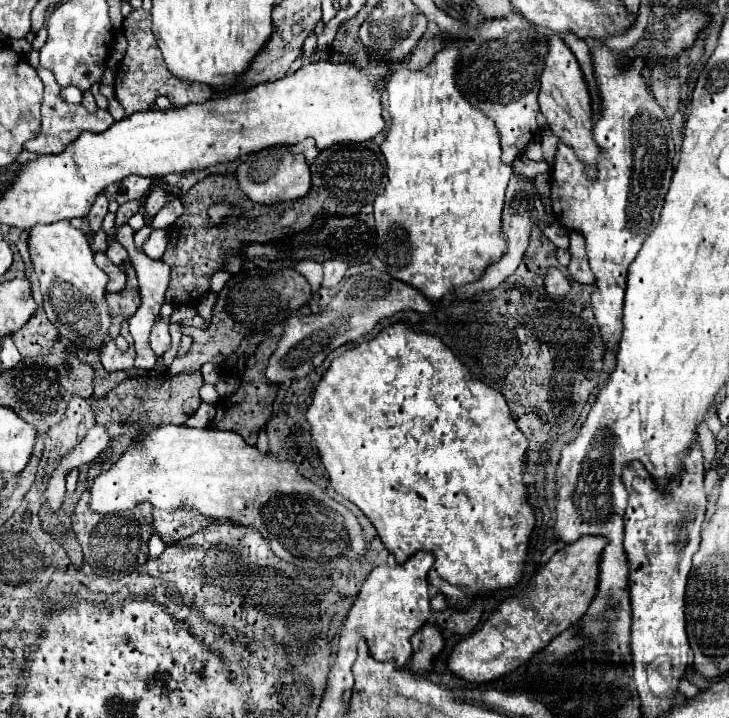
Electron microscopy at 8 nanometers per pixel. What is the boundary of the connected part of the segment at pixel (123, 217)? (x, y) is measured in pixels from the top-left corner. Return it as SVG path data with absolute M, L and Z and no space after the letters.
M136 200L136 202L126 202L126 204L122 204L122 206L118 208L118 212L116 212L116 226L120 226L120 224L126 224L126 222L130 220L130 216L134 216L136 212L140 212L140 208L142 208L142 200Z

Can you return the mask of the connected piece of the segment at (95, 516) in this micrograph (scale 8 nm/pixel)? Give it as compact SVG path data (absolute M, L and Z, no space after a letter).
M84 492L78 506L74 508L72 528L76 532L78 542L82 544L84 558L90 562L94 572L100 576L124 576L124 574L138 570L138 566L142 566L148 558L148 538L154 530L152 528L152 504L142 502L140 506L124 514L106 518L106 514L92 512L88 502L90 502L90 492Z

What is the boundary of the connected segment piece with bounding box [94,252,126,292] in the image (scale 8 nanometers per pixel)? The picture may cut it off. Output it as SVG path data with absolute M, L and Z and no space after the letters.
M98 252L98 254L94 256L94 260L96 260L98 268L102 268L102 270L108 274L106 290L108 290L108 292L120 292L120 290L126 286L126 274L124 274L118 266L114 266L114 264L106 258L106 254L102 254L102 252Z

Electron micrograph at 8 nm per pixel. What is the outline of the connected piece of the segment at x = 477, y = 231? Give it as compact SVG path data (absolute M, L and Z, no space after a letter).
M450 40L446 42L446 48L454 50L454 54L436 54L434 60L426 68L420 68L420 70L410 70L408 64L402 60L400 66L392 68L392 72L388 76L386 92L388 92L390 130L386 134L384 144L380 146L380 150L386 158L386 164L388 164L388 184L386 184L384 194L374 200L374 220L376 220L376 234L378 234L376 256L384 262L386 272L390 276L416 286L418 290L422 290L422 294L426 298L432 298L432 302L438 302L448 290L452 290L452 286L462 286L462 284L474 282L476 278L480 278L480 274L484 274L488 264L496 262L496 258L500 258L504 254L506 246L504 246L504 238L500 234L500 214L502 214L502 204L504 204L504 192L506 192L508 180L512 178L512 166L502 164L502 160L500 160L500 140L498 140L498 130L496 130L494 122L480 108L472 106L456 84L456 64L460 58L460 50L456 50Z

